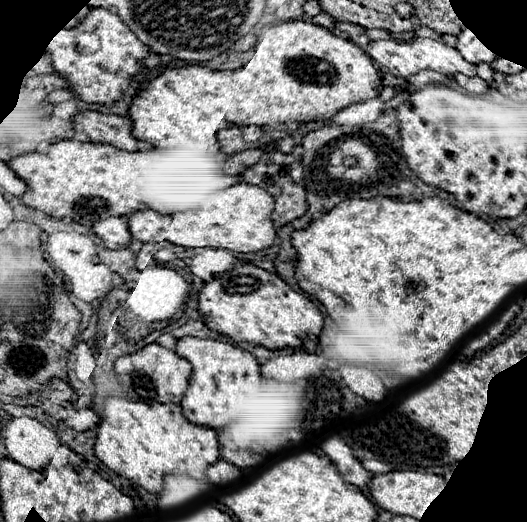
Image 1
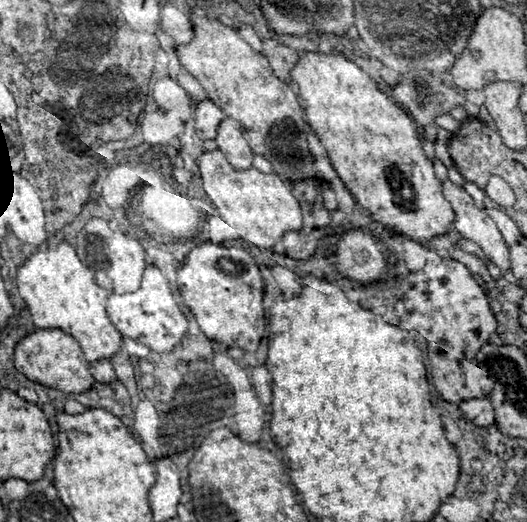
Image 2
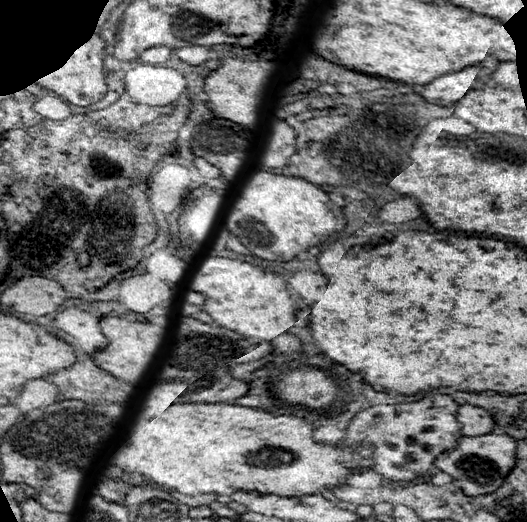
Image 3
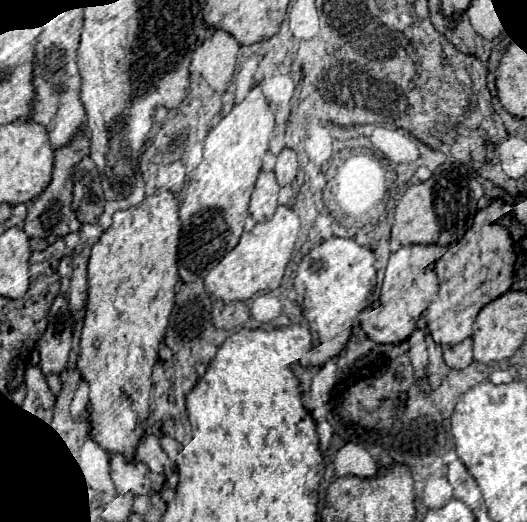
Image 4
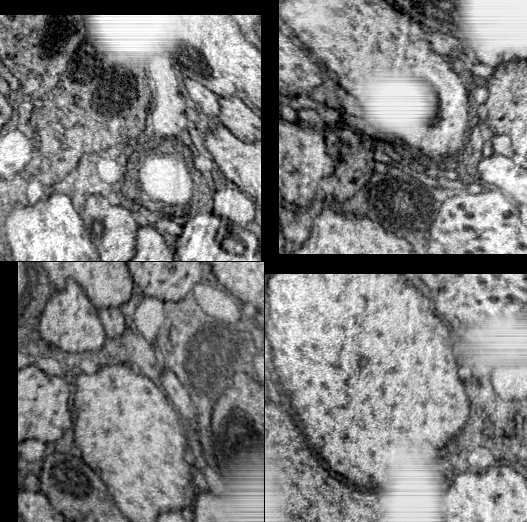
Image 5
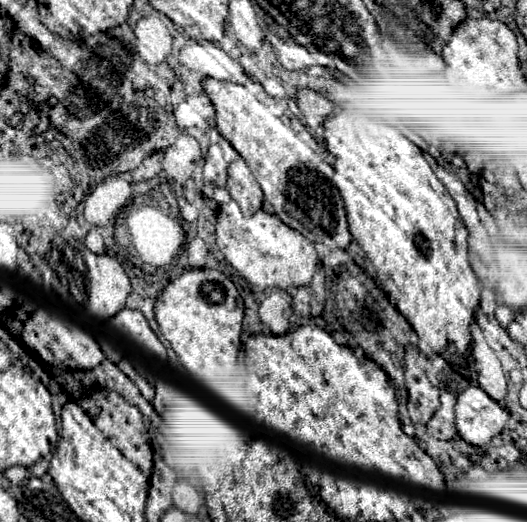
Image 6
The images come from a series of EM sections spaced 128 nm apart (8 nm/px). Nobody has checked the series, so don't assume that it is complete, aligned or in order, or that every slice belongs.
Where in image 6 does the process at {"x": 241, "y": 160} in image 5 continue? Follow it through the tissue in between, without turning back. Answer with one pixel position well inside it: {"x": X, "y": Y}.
{"x": 271, "y": 256}

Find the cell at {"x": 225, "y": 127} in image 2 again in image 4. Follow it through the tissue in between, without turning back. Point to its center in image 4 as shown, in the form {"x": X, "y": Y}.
{"x": 262, "y": 205}

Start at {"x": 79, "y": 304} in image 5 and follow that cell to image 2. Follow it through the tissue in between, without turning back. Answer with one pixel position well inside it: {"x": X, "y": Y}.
{"x": 52, "y": 358}

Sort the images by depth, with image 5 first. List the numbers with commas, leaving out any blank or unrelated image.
5, 1, 2, 3, 6, 4

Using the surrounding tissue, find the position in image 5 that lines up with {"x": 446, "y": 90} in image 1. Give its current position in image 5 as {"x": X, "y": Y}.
{"x": 506, "y": 211}

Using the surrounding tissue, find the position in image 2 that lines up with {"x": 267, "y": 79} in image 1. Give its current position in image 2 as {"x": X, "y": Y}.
{"x": 362, "y": 132}

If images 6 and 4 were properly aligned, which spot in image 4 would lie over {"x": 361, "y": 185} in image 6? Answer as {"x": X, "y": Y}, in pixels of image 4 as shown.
{"x": 162, "y": 234}

